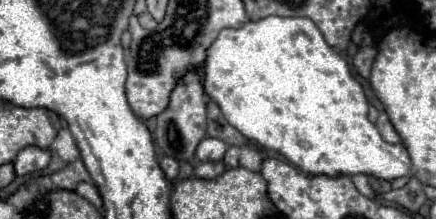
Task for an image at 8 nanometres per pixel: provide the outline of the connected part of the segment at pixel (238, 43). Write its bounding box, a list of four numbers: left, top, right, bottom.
[204,16,408,180]

